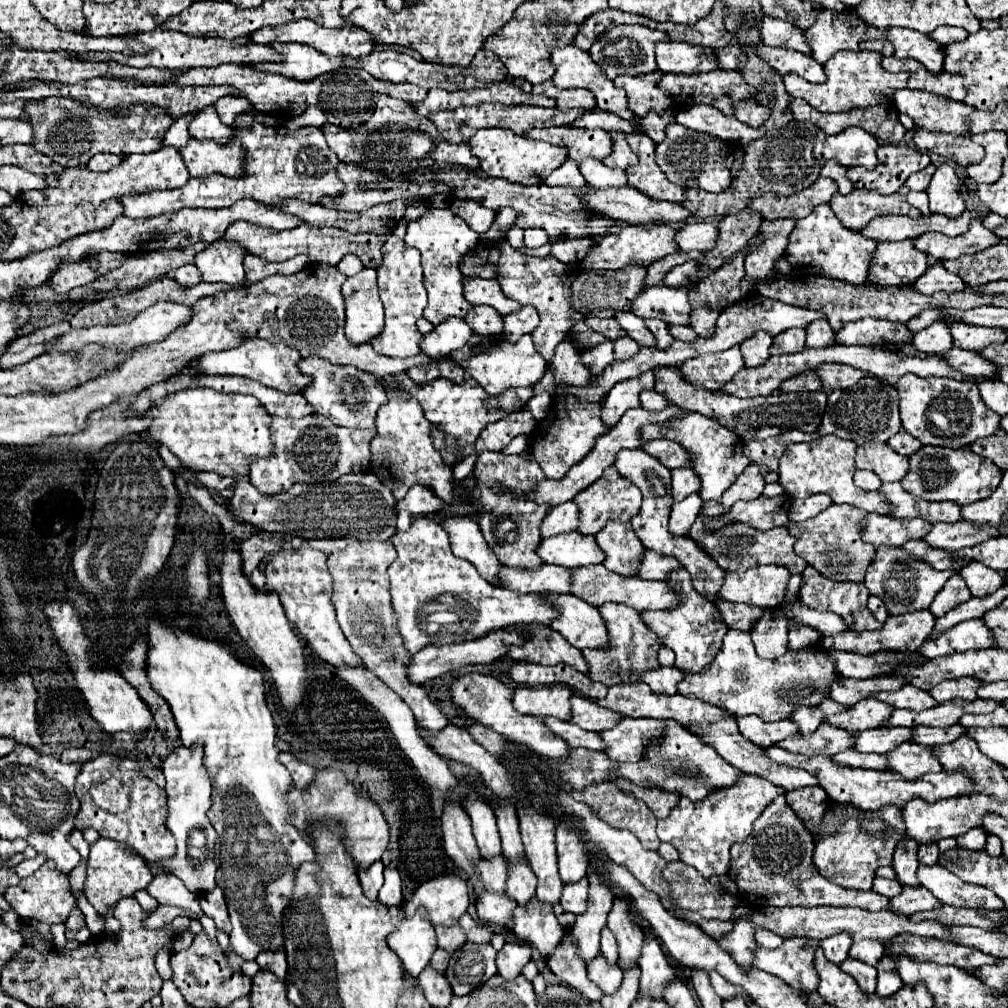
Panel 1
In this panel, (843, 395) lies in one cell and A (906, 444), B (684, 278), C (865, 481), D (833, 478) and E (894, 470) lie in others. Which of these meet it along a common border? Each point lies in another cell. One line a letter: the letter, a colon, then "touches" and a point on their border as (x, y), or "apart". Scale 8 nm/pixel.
A: touches (894, 434)
B: apart
C: apart
D: touches (838, 436)
E: touches (872, 442)

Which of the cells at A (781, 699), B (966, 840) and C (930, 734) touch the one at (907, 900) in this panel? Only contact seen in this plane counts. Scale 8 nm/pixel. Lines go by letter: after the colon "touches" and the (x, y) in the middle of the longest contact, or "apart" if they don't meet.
A: apart
B: apart
C: apart

